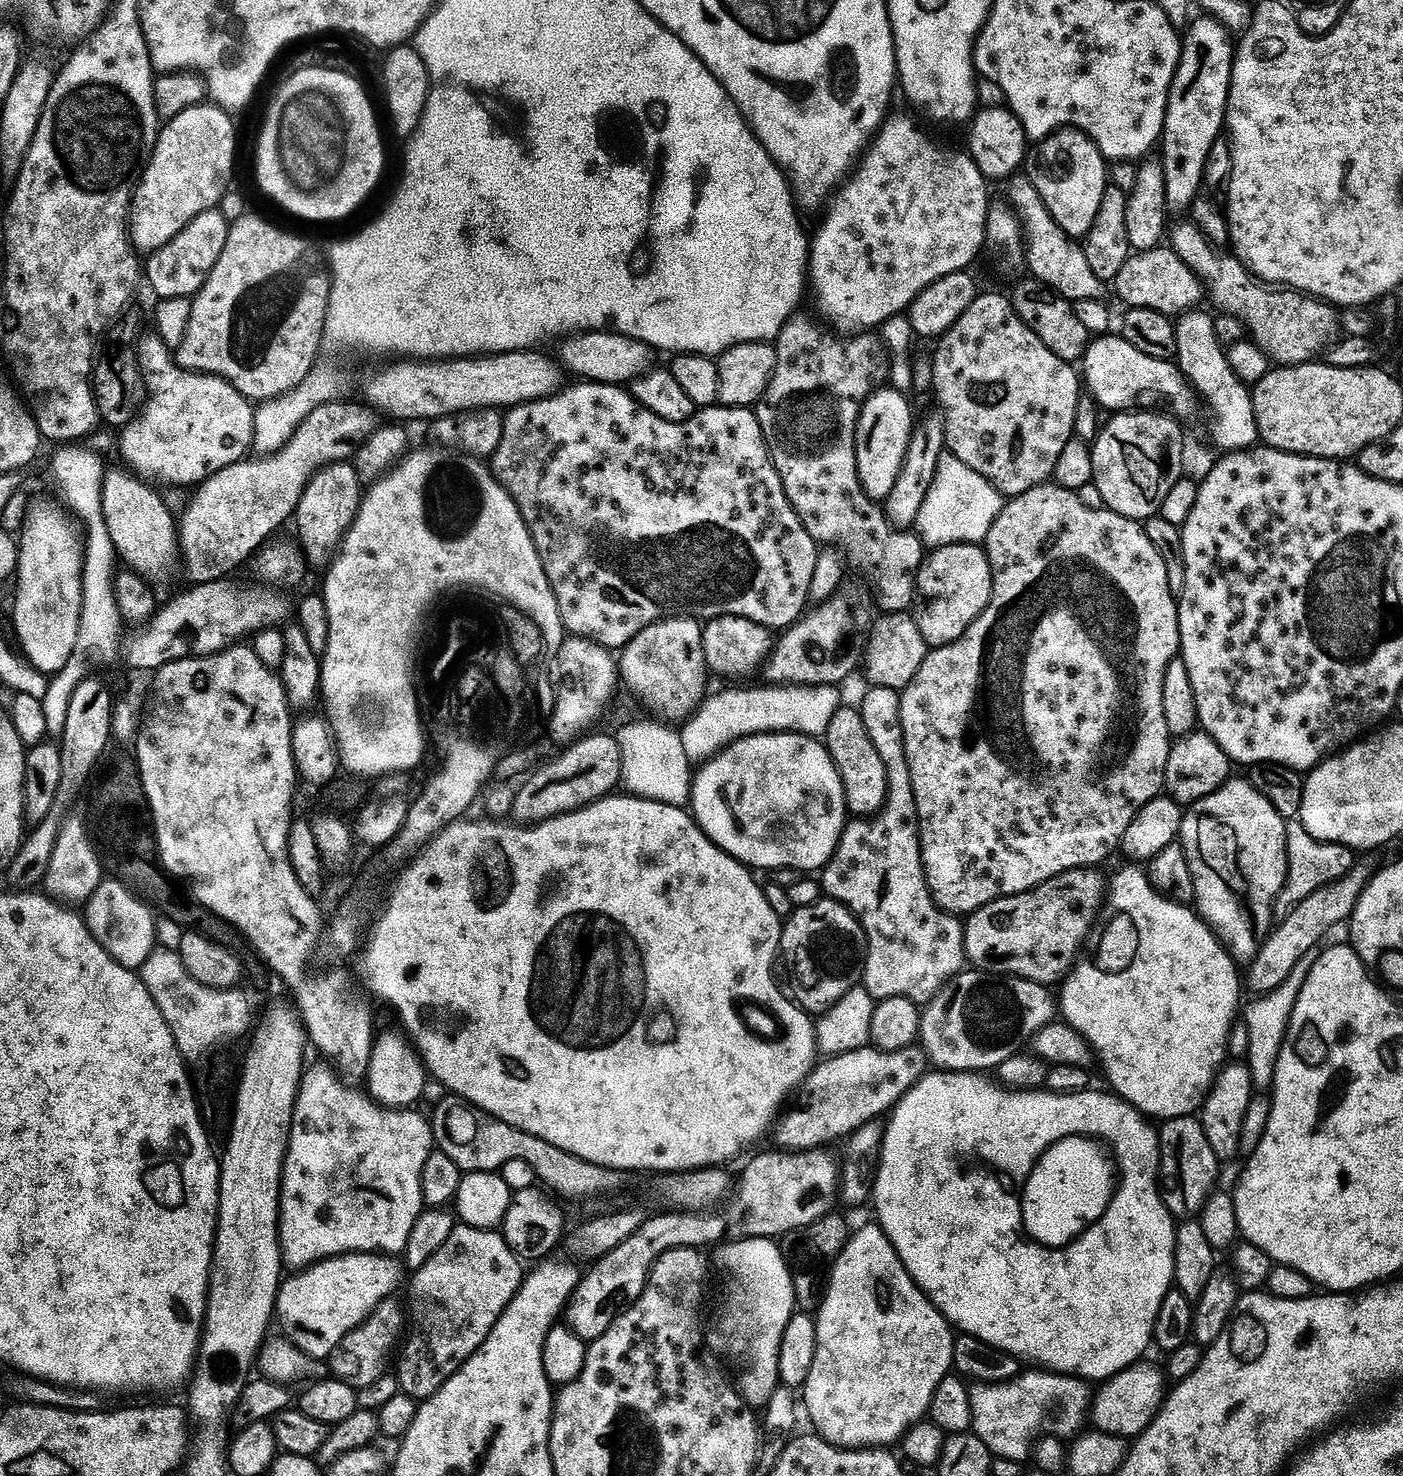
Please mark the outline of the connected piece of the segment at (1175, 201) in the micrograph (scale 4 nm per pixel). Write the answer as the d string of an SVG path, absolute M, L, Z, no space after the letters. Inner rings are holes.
M1200 16L1183 35L1160 143L1160 163L1166 174L1169 207L1189 209L1201 195L1210 154L1220 134L1223 135L1235 60L1235 47L1230 39L1229 31L1209 16Z

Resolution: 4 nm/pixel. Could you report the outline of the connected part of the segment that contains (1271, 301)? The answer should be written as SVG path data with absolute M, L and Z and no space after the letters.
M1185 218L1177 224L1175 221L1171 225L1171 250L1203 281L1207 295L1212 295L1213 302L1222 311L1237 312L1243 316L1252 331L1251 339L1265 351L1269 361L1280 366L1315 361L1338 332L1333 305L1303 292L1266 286L1265 281L1252 275L1239 256L1231 251L1216 252L1212 243L1210 237L1191 219Z

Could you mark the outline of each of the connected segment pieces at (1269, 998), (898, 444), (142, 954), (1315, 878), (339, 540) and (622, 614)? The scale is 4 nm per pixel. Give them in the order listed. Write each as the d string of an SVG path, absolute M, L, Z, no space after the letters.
M1316 945L1306 952L1305 957L1294 966L1293 973L1279 988L1267 995L1253 999L1253 1003L1246 1010L1246 1034L1248 1036L1248 1057L1246 1063L1251 1072L1253 1091L1260 1096L1267 1095L1276 1081L1276 1068L1280 1057L1281 1046L1284 1044L1285 1034L1288 1032L1289 1020L1294 1006L1297 1004L1298 994L1309 977L1314 963L1321 957L1323 947Z
M891 386L882 388L873 391L865 400L856 423L858 478L864 493L877 502L886 500L897 484L898 474L902 474L902 462L906 458L914 427L914 415L912 416L912 408L908 405L909 397L896 392Z
M106 878L86 902L84 917L104 949L123 967L139 971L158 946L156 937L157 915L152 906L118 878Z
M1299 819L1287 821L1287 825L1288 873L1284 889L1280 891L1280 897L1276 899L1274 905L1275 915L1280 918L1294 911L1303 900L1310 898L1318 890L1322 890L1339 880L1348 879L1357 867L1357 853L1353 849L1347 848L1345 844L1327 844L1325 840L1314 838Z
M355 463L326 464L319 472L314 473L302 494L300 505L296 507L294 517L294 525L300 531L299 543L311 565L331 565L339 553L340 545L344 543L348 527L356 520L361 499L362 481L356 473Z
M576 382L573 388L565 387L555 394L544 397L543 400L531 400L528 404L517 404L505 415L504 429L502 430L502 442L498 442L498 450L490 457L490 467L497 482L509 492L534 538L534 546L542 558L542 566L546 570L546 578L550 578L550 586L554 590L554 598L558 598L558 610L562 610L562 622L565 633L582 640L593 640L603 648L609 650L622 650L628 643L638 635L646 626L656 624L660 620L671 617L673 614L687 614L693 618L703 618L705 621L714 620L717 616L741 616L750 622L758 622L758 626L769 630L787 630L805 615L806 609L811 601L811 582L814 577L814 568L818 563L821 549L818 542L806 530L804 523L800 521L800 515L794 510L790 498L784 489L782 478L774 466L772 456L762 434L762 426L758 422L755 411L750 408L725 408L713 406L697 410L686 422L666 422L666 418L658 418L650 410L646 410L633 399L631 393L623 387L614 384L594 384L591 382Z

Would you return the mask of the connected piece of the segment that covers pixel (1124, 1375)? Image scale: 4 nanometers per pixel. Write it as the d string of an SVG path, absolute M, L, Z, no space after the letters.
M1141 1362L1119 1372L1116 1376L1105 1381L1097 1394L1093 1395L1089 1407L1089 1419L1097 1431L1119 1436L1126 1440L1140 1436L1152 1424L1153 1418L1159 1411L1166 1396L1165 1377L1158 1369Z

